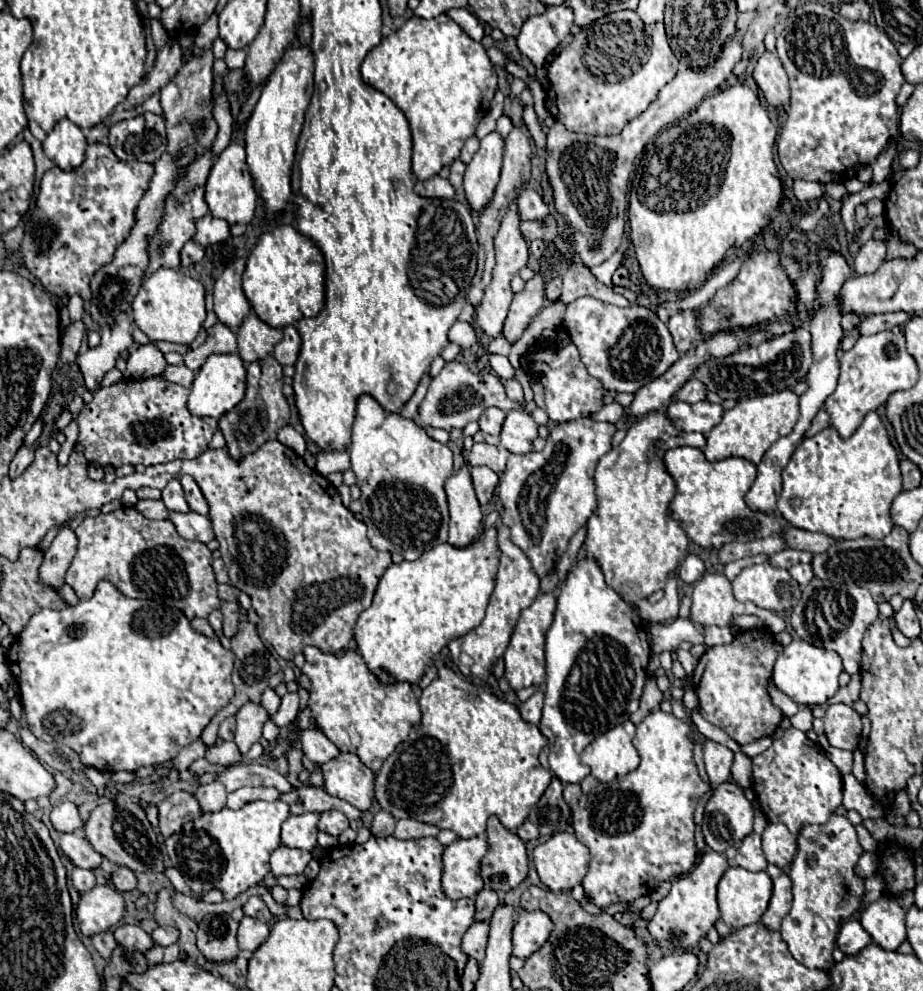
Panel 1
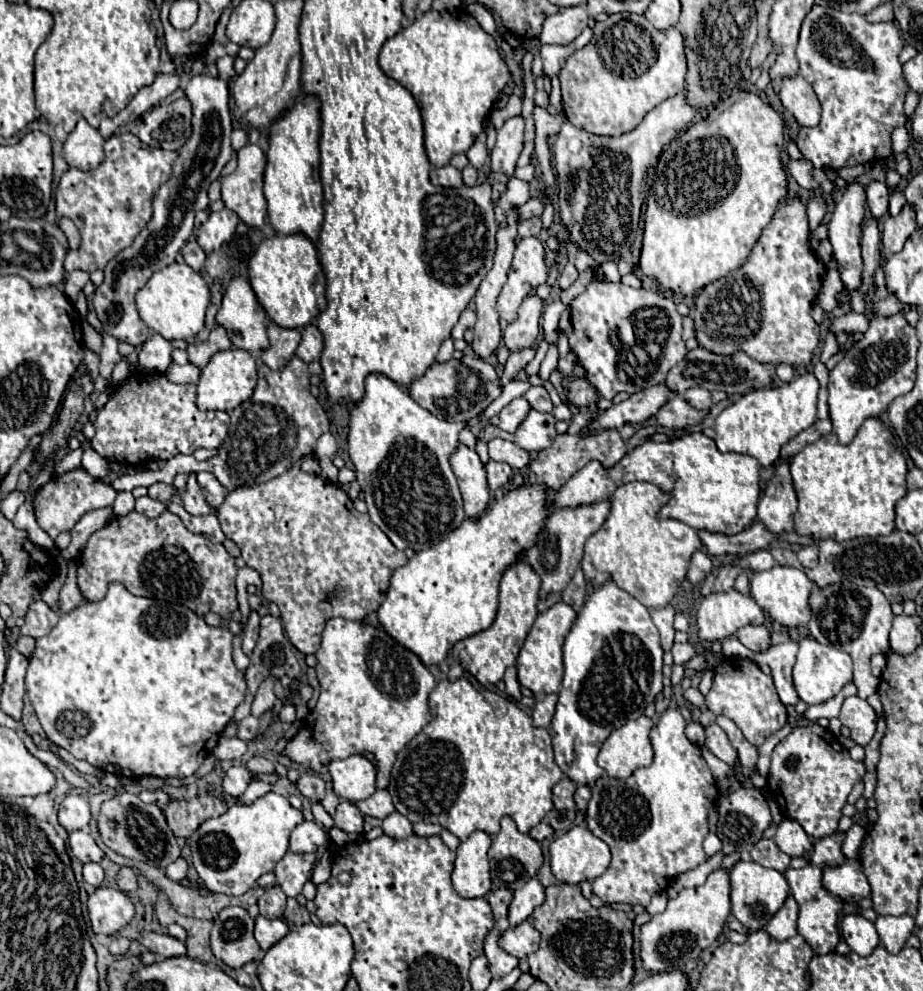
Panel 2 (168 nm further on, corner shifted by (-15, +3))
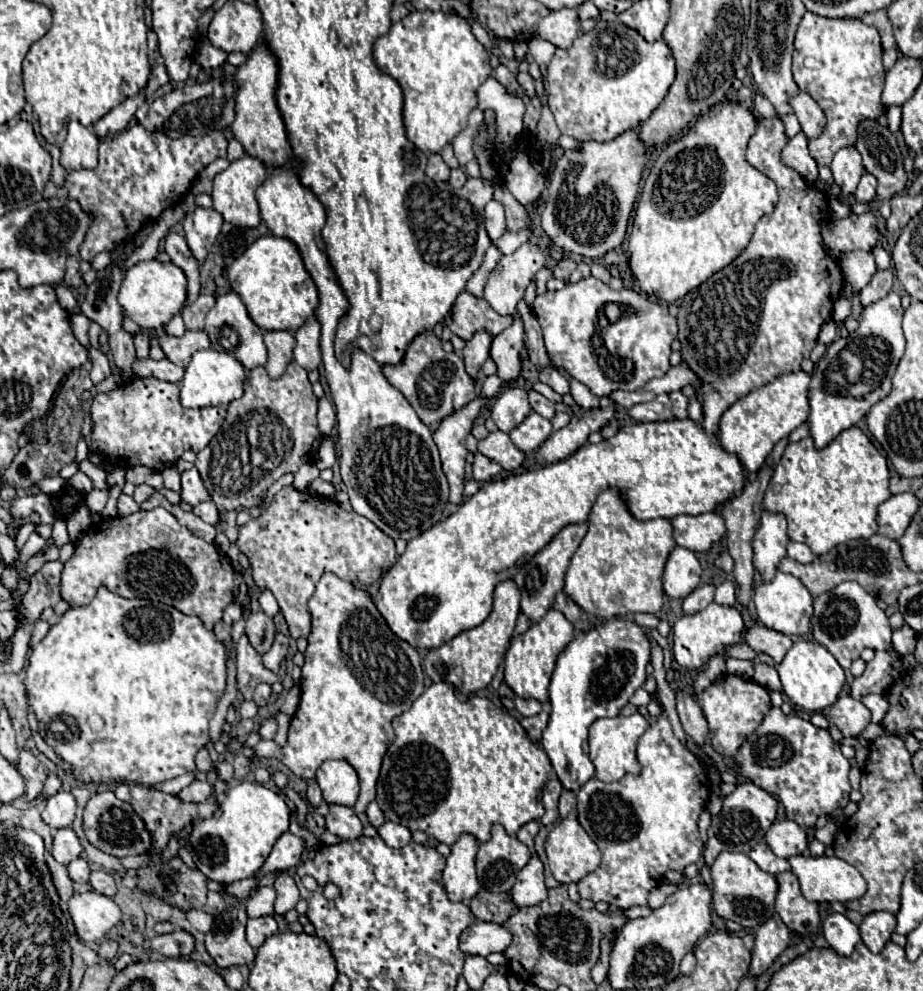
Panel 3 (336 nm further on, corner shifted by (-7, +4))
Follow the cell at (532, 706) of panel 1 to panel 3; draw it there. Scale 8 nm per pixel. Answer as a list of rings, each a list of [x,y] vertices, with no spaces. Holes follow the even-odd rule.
[[[543,710],[543,712],[537,714],[537,716],[523,718],[523,720],[521,720],[521,726],[523,726],[527,738],[531,738],[533,742],[539,742],[539,740],[541,740],[541,734],[543,734],[543,730],[545,730],[545,726],[547,726],[547,720],[549,720],[547,710]]]

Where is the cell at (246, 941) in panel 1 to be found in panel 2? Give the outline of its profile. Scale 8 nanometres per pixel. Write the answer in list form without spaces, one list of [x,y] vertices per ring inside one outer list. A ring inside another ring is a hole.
[[[261,915],[255,919],[255,939],[259,947],[265,951],[273,947],[279,939],[283,939],[287,931],[289,931],[289,925],[283,919],[265,919]]]

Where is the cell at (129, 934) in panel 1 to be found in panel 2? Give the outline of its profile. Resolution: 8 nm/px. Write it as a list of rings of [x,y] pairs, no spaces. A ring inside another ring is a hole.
[[[141,931],[141,945],[147,947],[149,951],[157,953],[157,955],[163,955],[163,957],[185,955],[185,943],[181,943],[175,937],[159,935],[153,931]]]

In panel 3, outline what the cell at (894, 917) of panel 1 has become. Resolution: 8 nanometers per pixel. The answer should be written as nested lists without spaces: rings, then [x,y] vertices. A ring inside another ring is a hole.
[[[871,912],[863,918],[859,932],[861,932],[861,940],[863,944],[873,952],[879,954],[879,950],[883,950],[883,946],[889,942],[891,932],[895,930],[895,916],[889,912]]]

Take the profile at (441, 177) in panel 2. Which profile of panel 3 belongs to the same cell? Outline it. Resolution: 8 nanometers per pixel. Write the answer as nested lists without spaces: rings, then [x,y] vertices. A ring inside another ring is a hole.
[[[431,154],[431,156],[429,156],[429,164],[427,164],[425,172],[427,172],[427,176],[429,176],[431,180],[435,180],[435,182],[439,182],[439,180],[449,180],[449,166],[443,162],[443,158],[441,158],[439,154]]]

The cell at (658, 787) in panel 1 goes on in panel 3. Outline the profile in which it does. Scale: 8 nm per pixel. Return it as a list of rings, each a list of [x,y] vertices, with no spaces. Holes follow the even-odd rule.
[[[659,716],[659,720],[649,726],[649,730],[639,738],[637,760],[641,764],[639,776],[627,774],[625,778],[611,784],[591,778],[577,792],[579,822],[603,854],[603,860],[597,870],[577,882],[579,894],[581,898],[587,898],[591,902],[603,900],[619,910],[627,910],[631,906],[647,906],[649,892],[661,882],[667,870],[683,872],[685,866],[701,858],[703,840],[697,830],[697,820],[699,814],[705,810],[711,794],[711,784],[703,762],[675,740],[671,724],[665,716]]]

